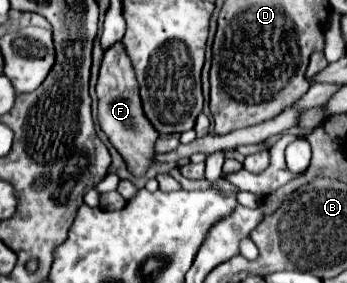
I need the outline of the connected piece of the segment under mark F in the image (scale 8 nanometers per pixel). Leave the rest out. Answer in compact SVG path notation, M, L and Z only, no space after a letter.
M121 41L113 43L103 55L99 81L97 81L97 99L99 99L97 119L103 133L109 137L113 147L125 159L131 175L143 177L155 161L155 141L159 139L159 133L157 129L153 129L151 121L145 117L139 89L137 89L137 77L133 73L133 63L129 61L129 55L125 53L125 47L121 45Z

